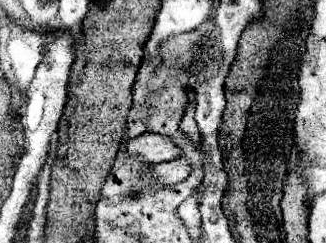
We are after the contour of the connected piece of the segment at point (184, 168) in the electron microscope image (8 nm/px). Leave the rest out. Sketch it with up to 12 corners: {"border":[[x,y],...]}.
{"border":[[187,158],[157,164],[159,184],[181,182],[191,174]]}

